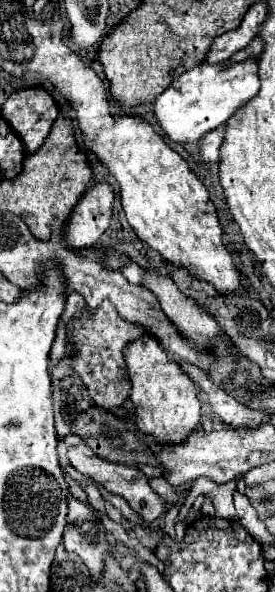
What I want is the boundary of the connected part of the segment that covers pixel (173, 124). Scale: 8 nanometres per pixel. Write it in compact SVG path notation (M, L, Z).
M257 57L233 65L211 65L203 61L195 69L177 77L155 101L155 115L169 139L179 143L199 141L207 131L227 123L227 119L259 93L259 65Z

